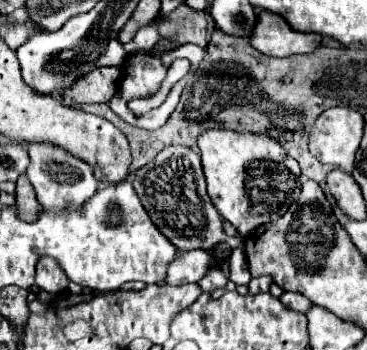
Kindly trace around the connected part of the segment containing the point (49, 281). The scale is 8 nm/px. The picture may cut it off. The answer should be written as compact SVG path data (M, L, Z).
M42 256L36 266L36 286L46 290L48 294L58 294L66 290L68 276L62 272L62 268L54 258Z

